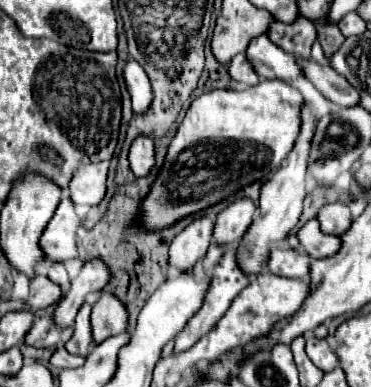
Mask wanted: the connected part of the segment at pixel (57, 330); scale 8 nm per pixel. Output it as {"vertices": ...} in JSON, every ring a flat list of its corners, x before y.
{"vertices":[[39,316,31,330,25,336,25,342,29,346,55,346,55,344,65,344,69,340,69,336,73,336,73,328,61,328,59,324,55,324,53,316]]}

